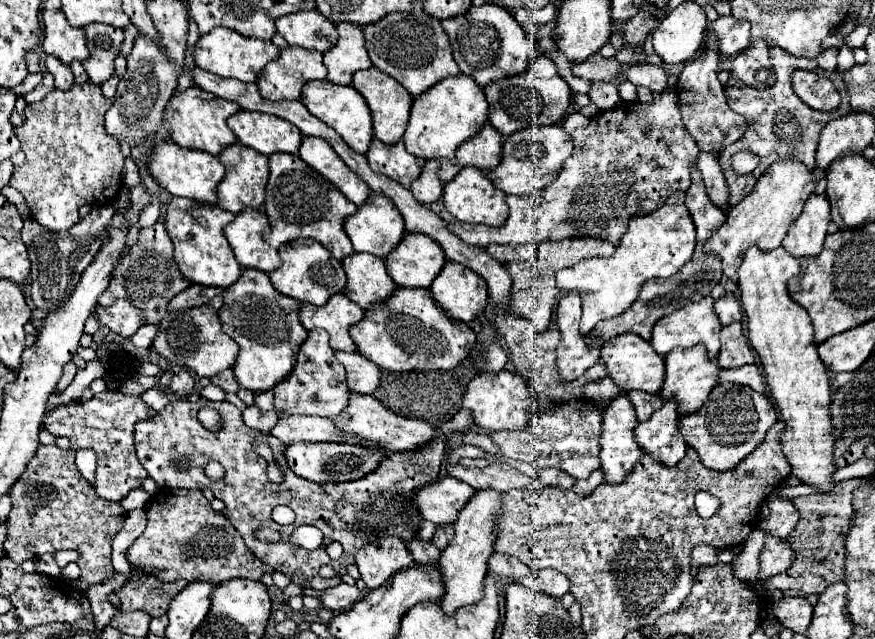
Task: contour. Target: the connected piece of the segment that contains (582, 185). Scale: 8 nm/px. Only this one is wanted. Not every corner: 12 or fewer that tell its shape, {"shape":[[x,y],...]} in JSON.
{"shape":[[676,92],[598,112],[560,176],[466,244],[618,244],[700,154]]}

